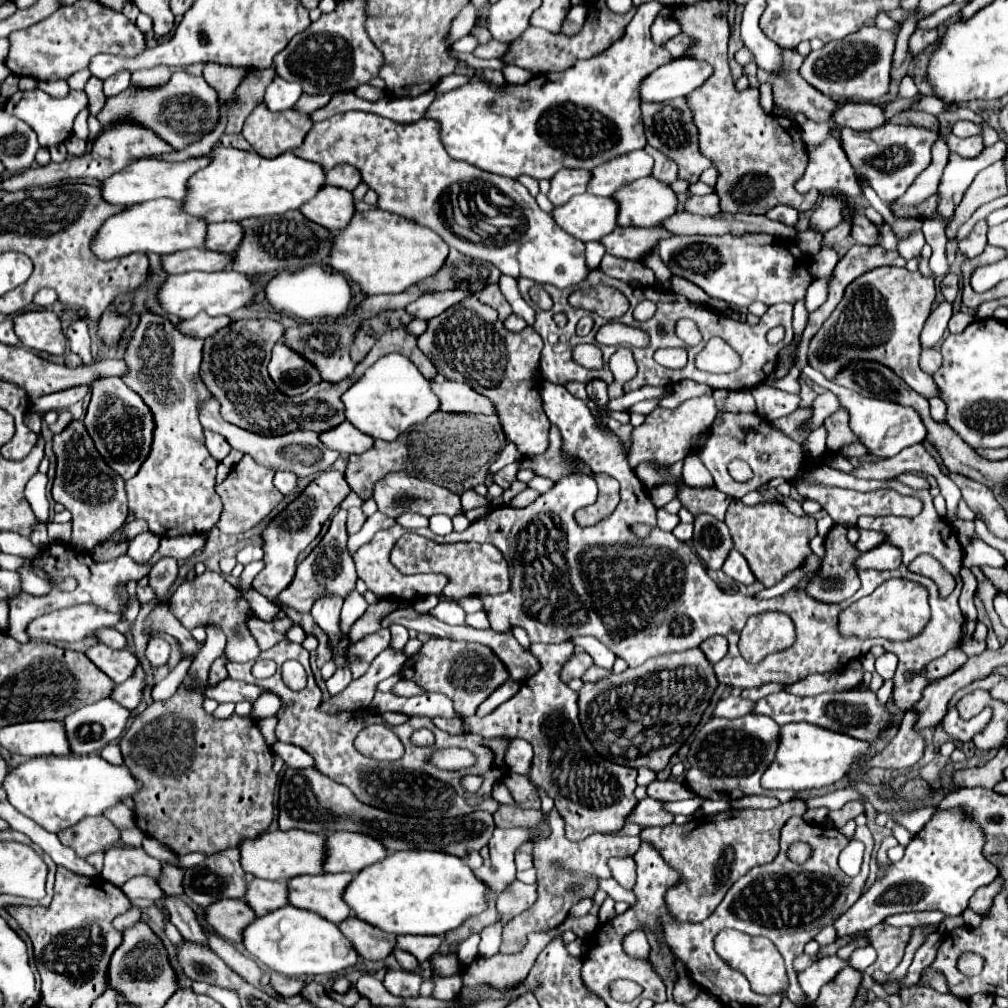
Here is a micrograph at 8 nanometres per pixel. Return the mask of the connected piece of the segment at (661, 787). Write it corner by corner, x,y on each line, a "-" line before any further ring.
654,780
648,786
648,796
656,798
656,800
684,800
684,798
692,798
694,792
690,792
690,788
684,782
678,780

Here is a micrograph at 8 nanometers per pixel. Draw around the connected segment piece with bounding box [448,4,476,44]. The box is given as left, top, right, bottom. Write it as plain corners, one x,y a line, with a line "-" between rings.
468,4
468,6
456,16
456,20
454,20
454,24
452,24
452,32
450,32
450,38
448,38
450,44
454,44
458,38
470,34
470,30
474,28
474,20
476,20
476,12
474,12
472,4

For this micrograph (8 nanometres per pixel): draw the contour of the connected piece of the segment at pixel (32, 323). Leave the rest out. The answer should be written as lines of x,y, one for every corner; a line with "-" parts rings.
36,310
16,316
14,330
26,348
54,356
62,356
66,350
66,336
62,334
60,320
50,310

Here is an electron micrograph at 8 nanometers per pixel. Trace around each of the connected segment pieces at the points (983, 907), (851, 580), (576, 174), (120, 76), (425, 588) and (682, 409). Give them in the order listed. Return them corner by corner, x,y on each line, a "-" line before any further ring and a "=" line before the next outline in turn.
996,878
992,884
988,884
988,886
982,886
982,888
978,888
978,892
970,898
970,910
974,910
976,914
980,914
980,916
986,916
988,912
990,912
990,908
992,908
992,900
994,900
994,896
1002,890
1002,878
=
834,524
832,530
828,532
826,540
826,554
822,558
820,564
820,572
808,582
806,590
810,592
810,596
814,596
816,600
826,600
826,602
842,602
846,598
850,598
858,588
860,588
860,578
858,578
858,570
854,568
854,562
862,556
862,552
846,538
846,526
=
562,170
562,172
556,172
554,180
550,180
550,184
552,184
550,194
548,194
550,202
554,206
562,206
572,196
584,194
590,178
592,178
592,172
586,172
586,170
=
122,70
122,72
118,72
116,76
110,76
110,78
104,82
104,88
102,88
102,90
104,90
106,96
116,96
116,94
124,92
128,86
130,86
130,72
=
394,526
390,530
378,532
370,542
360,546
354,552
354,562
358,570
358,578
368,586
370,592
374,592
378,598
392,598
392,600
416,600
420,596
428,594
438,594
446,586
448,578
446,576
404,576
398,568
392,566
390,562
390,548
394,548
396,540
404,534
406,530
402,526
=
712,396
690,398
674,410
656,406
646,416
646,422
642,426
634,428
632,434
630,434
630,438
632,438
632,446
630,446
630,466
632,466
632,470
636,470
638,464
642,464
642,462
652,462
652,464
656,464
658,470
666,470
674,462
684,460
686,452
690,452
692,438
698,436
700,432
708,430
710,424
714,422
716,414
718,412
716,412

